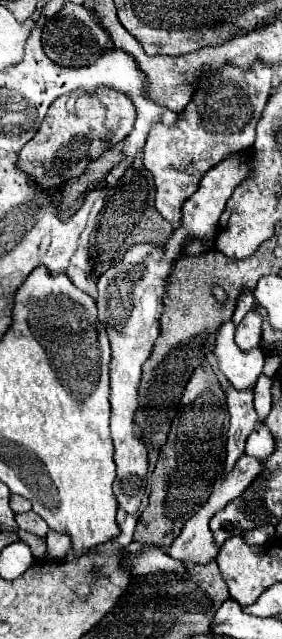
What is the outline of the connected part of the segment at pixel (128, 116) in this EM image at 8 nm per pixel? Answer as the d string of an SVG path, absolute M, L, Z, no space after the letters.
M100 87L96 91L70 91L50 105L38 133L22 147L18 165L42 189L56 189L66 183L66 179L80 177L90 161L126 139L134 121L136 107L126 93L118 93L110 87Z

